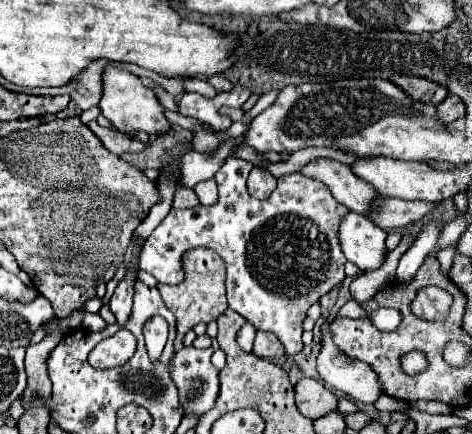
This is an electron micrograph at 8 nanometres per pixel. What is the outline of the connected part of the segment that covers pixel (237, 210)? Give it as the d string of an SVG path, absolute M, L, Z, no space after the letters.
M231 156L215 174L215 180L219 186L219 200L213 206L195 206L191 210L171 208L171 212L161 220L161 224L145 240L139 268L153 274L161 284L181 284L185 278L185 272L181 266L183 254L199 246L215 250L225 260L225 266L227 266L225 288L227 288L229 308L241 314L257 330L273 332L283 344L285 356L295 356L303 348L301 324L307 316L309 306L315 304L331 288L341 284L345 278L343 270L347 260L341 252L337 232L339 232L341 220L349 214L349 208L339 204L323 182L307 178L299 172L281 176L275 192L265 200L257 200L249 196L247 192L247 176L251 168L253 164L249 160Z

